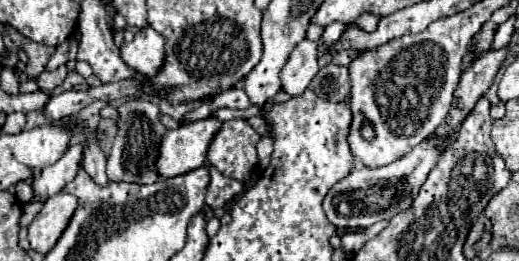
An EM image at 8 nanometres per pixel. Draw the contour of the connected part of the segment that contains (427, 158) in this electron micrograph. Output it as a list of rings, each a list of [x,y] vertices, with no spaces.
[[[430,138],[418,144],[412,152],[396,160],[394,164],[380,166],[380,168],[354,168],[346,178],[336,182],[326,198],[324,198],[324,212],[326,218],[338,228],[368,228],[378,220],[390,220],[398,212],[406,210],[412,200],[418,196],[420,186],[424,184],[428,172],[438,162],[440,152],[436,146],[440,138]]]

